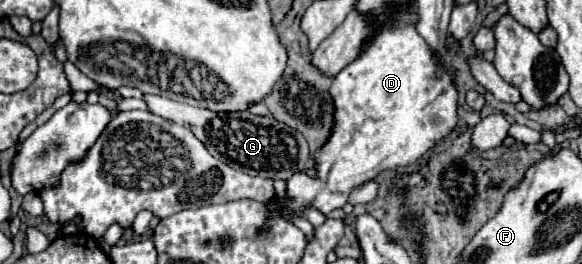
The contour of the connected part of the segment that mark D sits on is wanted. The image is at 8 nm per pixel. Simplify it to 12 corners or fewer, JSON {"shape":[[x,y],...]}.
{"shape":[[413,24],[333,78],[335,116],[283,210],[327,216],[457,124],[453,76]]}

